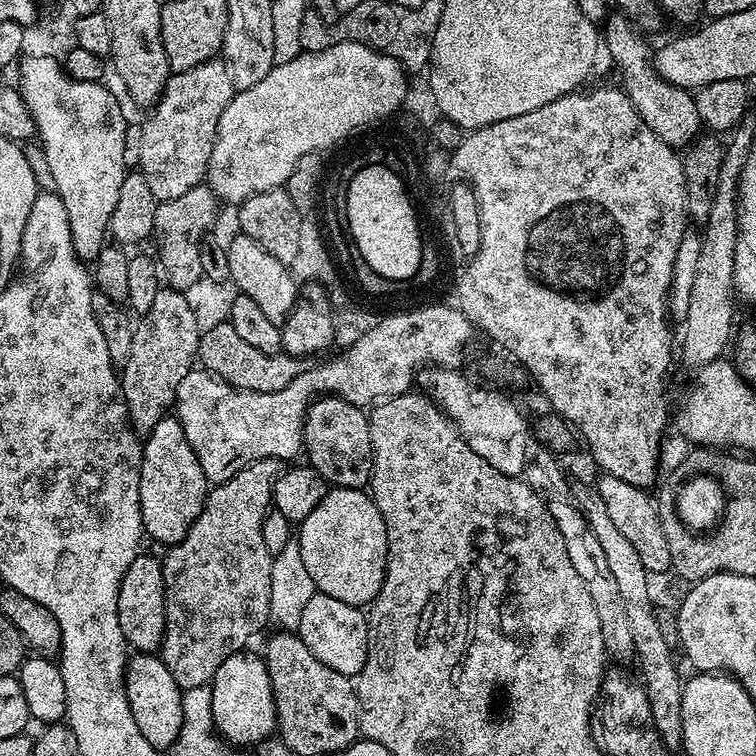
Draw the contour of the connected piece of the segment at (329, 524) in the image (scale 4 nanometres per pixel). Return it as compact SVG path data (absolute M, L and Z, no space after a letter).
M329 487L311 514L299 521L298 539L302 563L317 592L351 605L368 606L382 590L388 565L386 522L375 500L359 488Z

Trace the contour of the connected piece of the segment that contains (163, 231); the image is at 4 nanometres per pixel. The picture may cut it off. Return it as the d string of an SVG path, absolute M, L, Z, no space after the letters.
M207 186L186 190L186 194L181 194L178 198L157 203L152 230L154 241L156 240L155 255L158 257L158 264L167 287L183 290L194 286L194 282L198 282L204 275L200 241L211 229L208 227L216 220L216 207L218 207L216 196Z

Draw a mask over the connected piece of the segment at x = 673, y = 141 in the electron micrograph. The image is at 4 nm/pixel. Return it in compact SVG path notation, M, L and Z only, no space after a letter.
M609 15L607 24L608 36L606 32L602 44L606 52L612 55L613 62L620 67L620 74L624 78L622 91L630 98L634 110L638 110L642 122L646 122L646 126L650 126L650 130L654 130L654 134L658 134L669 146L677 150L687 149L702 132L695 95L689 89L679 88L666 82L656 73L652 61L653 49L651 47L648 49L641 29L633 24L628 16Z

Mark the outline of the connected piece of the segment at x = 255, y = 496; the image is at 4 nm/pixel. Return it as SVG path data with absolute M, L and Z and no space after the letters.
M262 458L250 462L234 478L215 485L204 499L202 514L190 526L186 538L171 545L162 556L166 626L158 655L180 689L211 685L214 674L230 654L245 651L248 644L270 624L270 570L274 553L262 542L262 522L272 508L274 482L282 471L281 461Z

